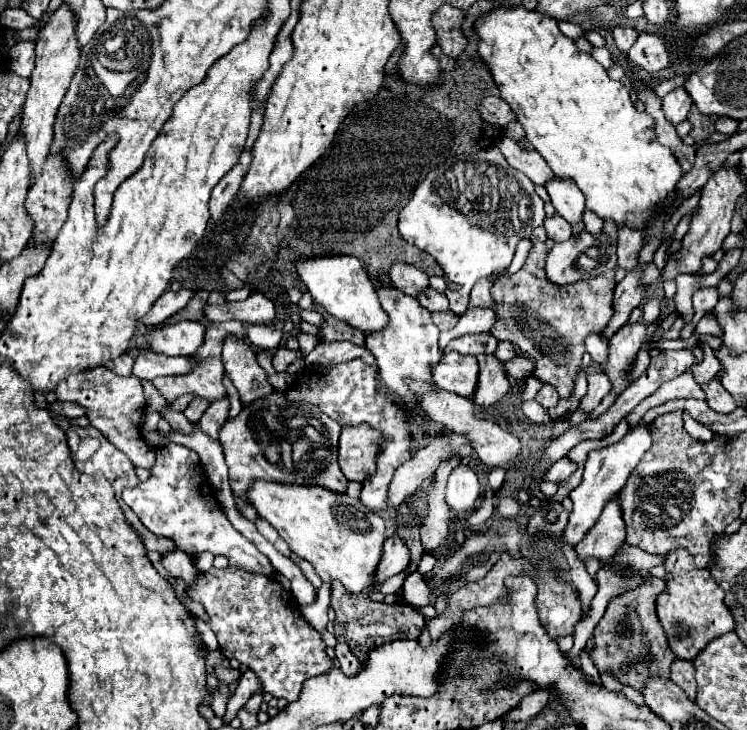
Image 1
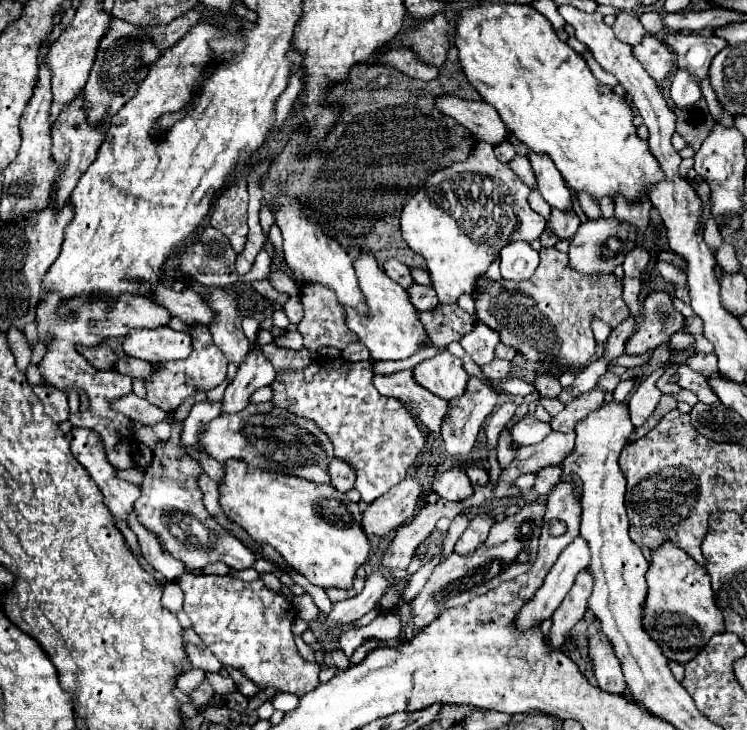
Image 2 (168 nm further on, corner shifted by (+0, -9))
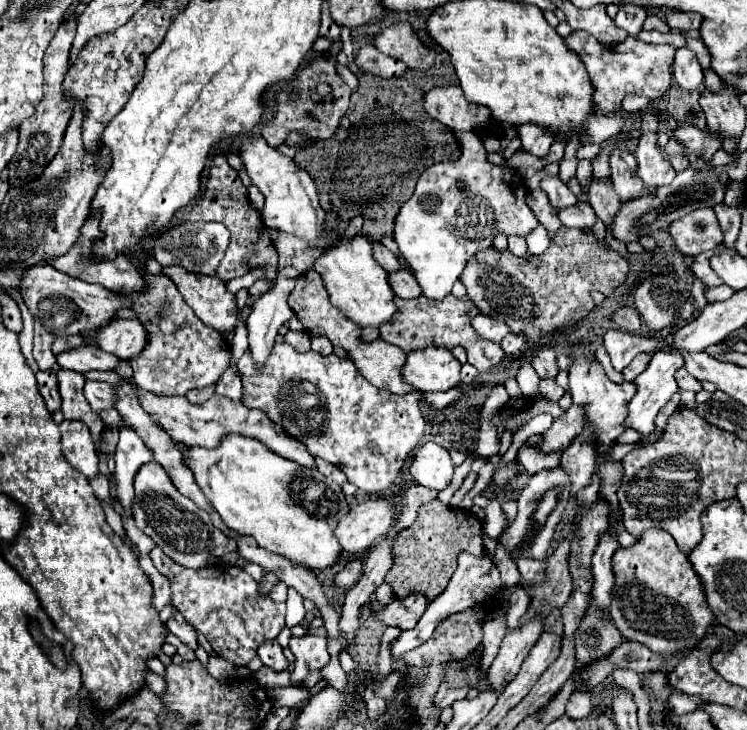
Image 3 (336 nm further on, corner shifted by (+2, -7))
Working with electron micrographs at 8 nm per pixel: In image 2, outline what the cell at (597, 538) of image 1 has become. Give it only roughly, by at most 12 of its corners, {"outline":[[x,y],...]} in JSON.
{"outline":[[589,570],[571,592],[551,618],[549,648],[559,650],[583,618],[593,588]]}

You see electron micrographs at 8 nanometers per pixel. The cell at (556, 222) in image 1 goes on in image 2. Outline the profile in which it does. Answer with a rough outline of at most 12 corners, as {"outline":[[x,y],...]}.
{"outline":[[551,208],[549,230],[561,240],[577,232],[581,220],[575,212]]}

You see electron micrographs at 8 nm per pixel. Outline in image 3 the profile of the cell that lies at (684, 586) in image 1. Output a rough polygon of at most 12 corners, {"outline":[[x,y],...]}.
{"outline":[[669,532],[613,556],[611,616],[669,656],[715,614]]}

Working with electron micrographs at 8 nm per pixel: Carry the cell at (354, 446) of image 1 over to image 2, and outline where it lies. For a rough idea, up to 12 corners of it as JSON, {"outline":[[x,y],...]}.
{"outline":[[331,460],[331,484],[339,492],[355,486],[355,472],[343,460]]}

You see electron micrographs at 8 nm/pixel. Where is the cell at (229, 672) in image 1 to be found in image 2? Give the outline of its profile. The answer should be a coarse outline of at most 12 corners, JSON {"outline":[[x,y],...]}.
{"outline":[[193,628],[183,630],[185,652],[193,664],[219,672],[219,660],[209,652]]}

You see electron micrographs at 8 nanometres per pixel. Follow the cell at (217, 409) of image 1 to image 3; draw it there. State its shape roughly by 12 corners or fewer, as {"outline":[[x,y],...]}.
{"outline":[[285,268],[247,318],[249,352],[265,366],[277,330],[295,314],[287,298],[299,272]]}

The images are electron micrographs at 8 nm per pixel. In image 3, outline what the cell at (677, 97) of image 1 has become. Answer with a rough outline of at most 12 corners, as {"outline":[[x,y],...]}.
{"outline":[[679,48],[673,76],[679,88],[695,90],[703,70],[695,52]]}

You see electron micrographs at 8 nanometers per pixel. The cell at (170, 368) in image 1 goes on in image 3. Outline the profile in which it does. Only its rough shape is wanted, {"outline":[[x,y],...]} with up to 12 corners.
{"outline":[[91,342],[59,354],[61,368],[115,370],[121,360]]}

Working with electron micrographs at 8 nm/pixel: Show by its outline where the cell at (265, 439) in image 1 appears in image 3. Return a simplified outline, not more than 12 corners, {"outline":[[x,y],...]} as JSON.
{"outline":[[139,392],[173,440],[215,450],[227,434],[257,438],[281,458],[315,468],[299,440],[263,410],[229,398]]}

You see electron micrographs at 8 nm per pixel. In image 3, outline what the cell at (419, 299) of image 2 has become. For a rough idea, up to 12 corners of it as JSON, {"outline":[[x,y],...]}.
{"outline":[[409,270],[389,274],[399,298],[419,298],[421,286]]}

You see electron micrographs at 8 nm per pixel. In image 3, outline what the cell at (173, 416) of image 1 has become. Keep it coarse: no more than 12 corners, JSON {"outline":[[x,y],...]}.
{"outline":[[85,382],[93,412],[115,406],[117,390],[107,382]]}

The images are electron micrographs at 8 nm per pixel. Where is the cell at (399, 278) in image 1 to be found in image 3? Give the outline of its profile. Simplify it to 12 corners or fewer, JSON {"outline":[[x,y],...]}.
{"outline":[[375,244],[373,256],[387,272],[401,270],[401,262],[383,244]]}

